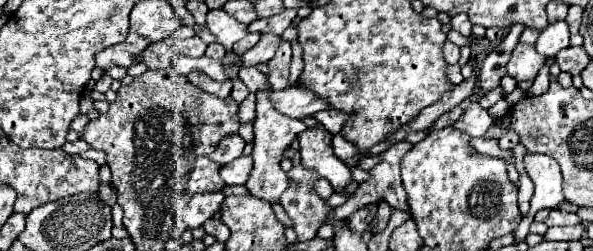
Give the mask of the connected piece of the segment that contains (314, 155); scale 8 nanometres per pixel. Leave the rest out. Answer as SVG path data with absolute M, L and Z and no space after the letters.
M319 124L307 128L299 136L299 154L305 168L313 168L321 178L327 178L335 192L343 192L349 182L353 182L351 170L335 156L331 146L331 134Z

